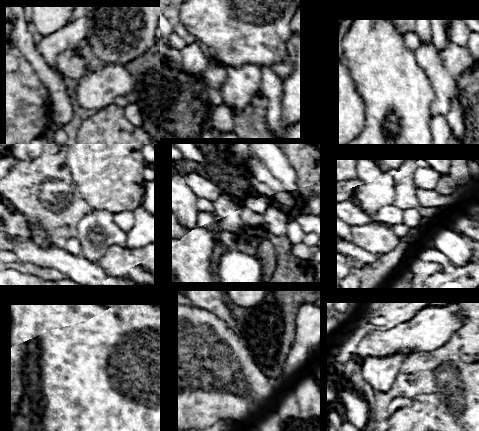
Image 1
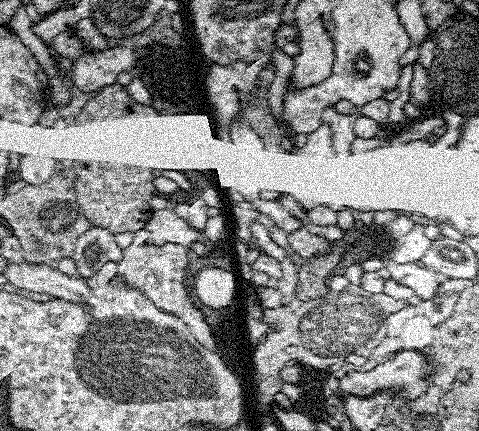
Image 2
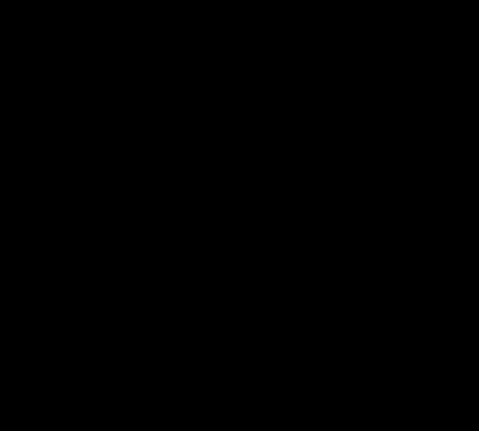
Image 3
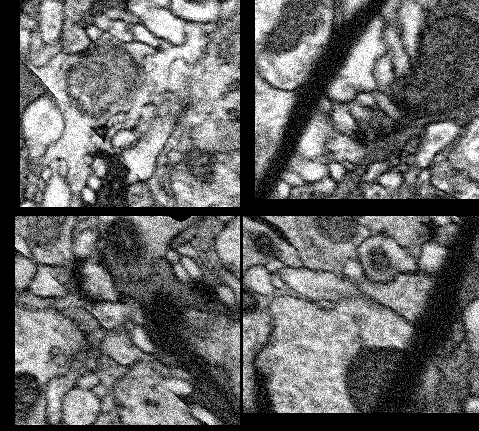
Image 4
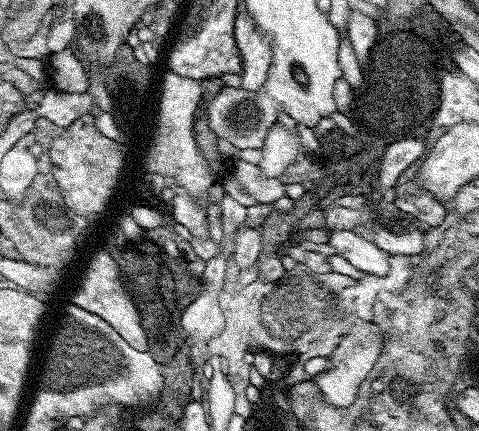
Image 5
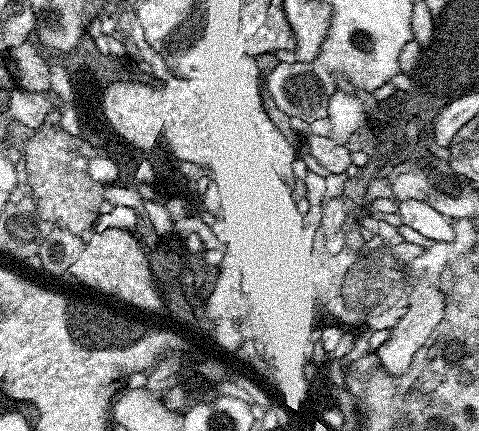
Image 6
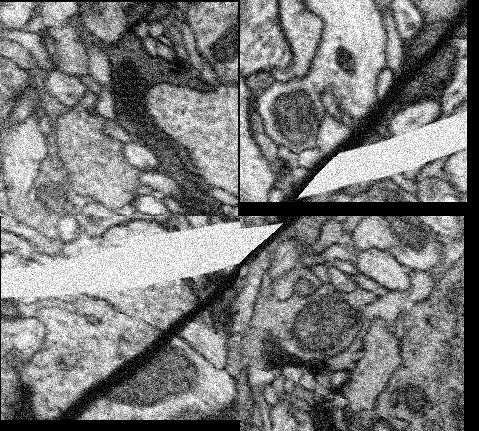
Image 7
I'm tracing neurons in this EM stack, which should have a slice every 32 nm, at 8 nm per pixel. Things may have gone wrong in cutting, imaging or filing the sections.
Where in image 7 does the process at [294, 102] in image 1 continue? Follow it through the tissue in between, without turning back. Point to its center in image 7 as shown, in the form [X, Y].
[304, 30]

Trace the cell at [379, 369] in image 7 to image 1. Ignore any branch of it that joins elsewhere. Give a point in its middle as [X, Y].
[380, 373]

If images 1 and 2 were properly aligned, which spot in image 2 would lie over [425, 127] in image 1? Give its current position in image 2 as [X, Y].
[393, 70]

